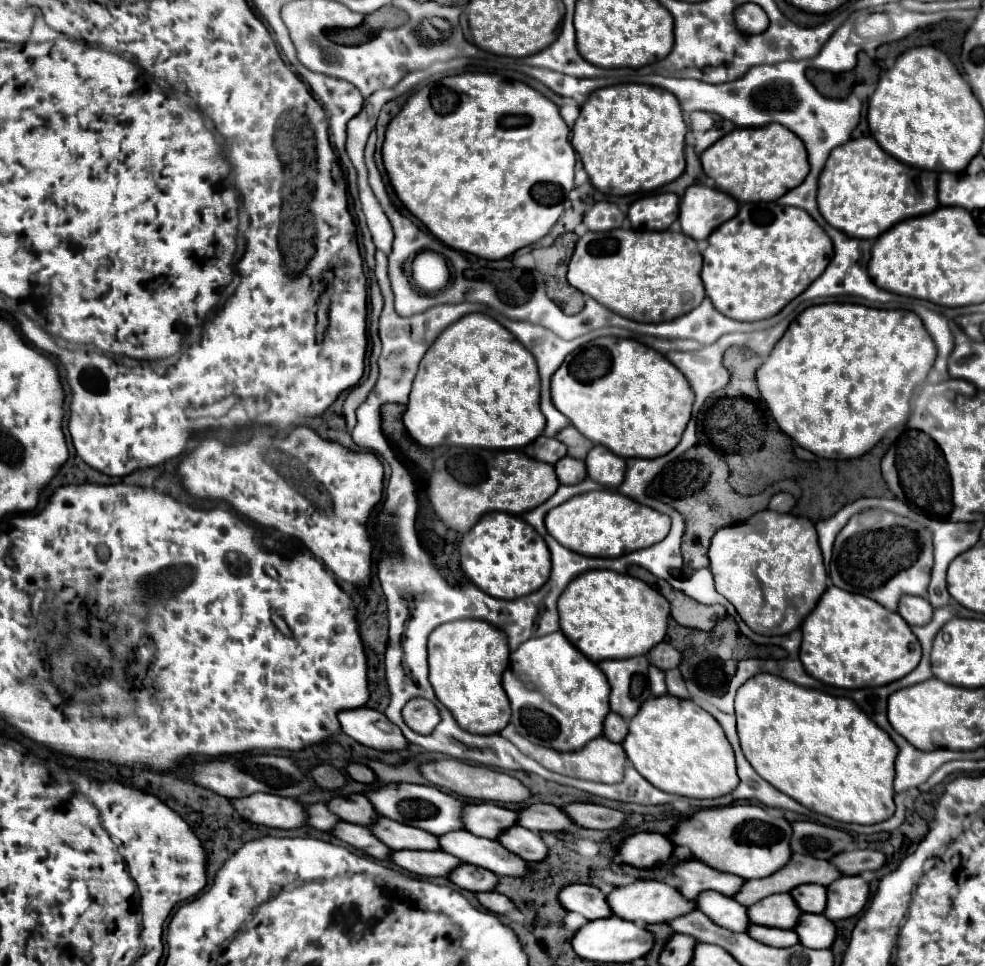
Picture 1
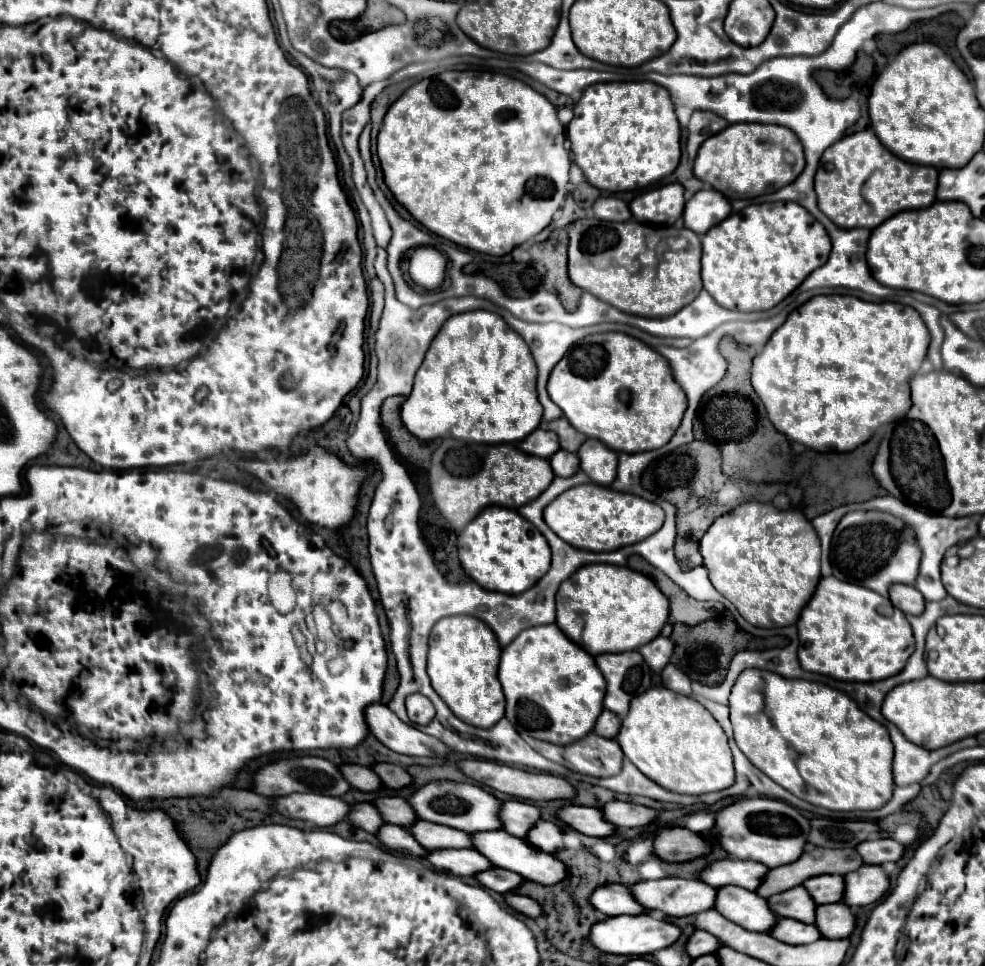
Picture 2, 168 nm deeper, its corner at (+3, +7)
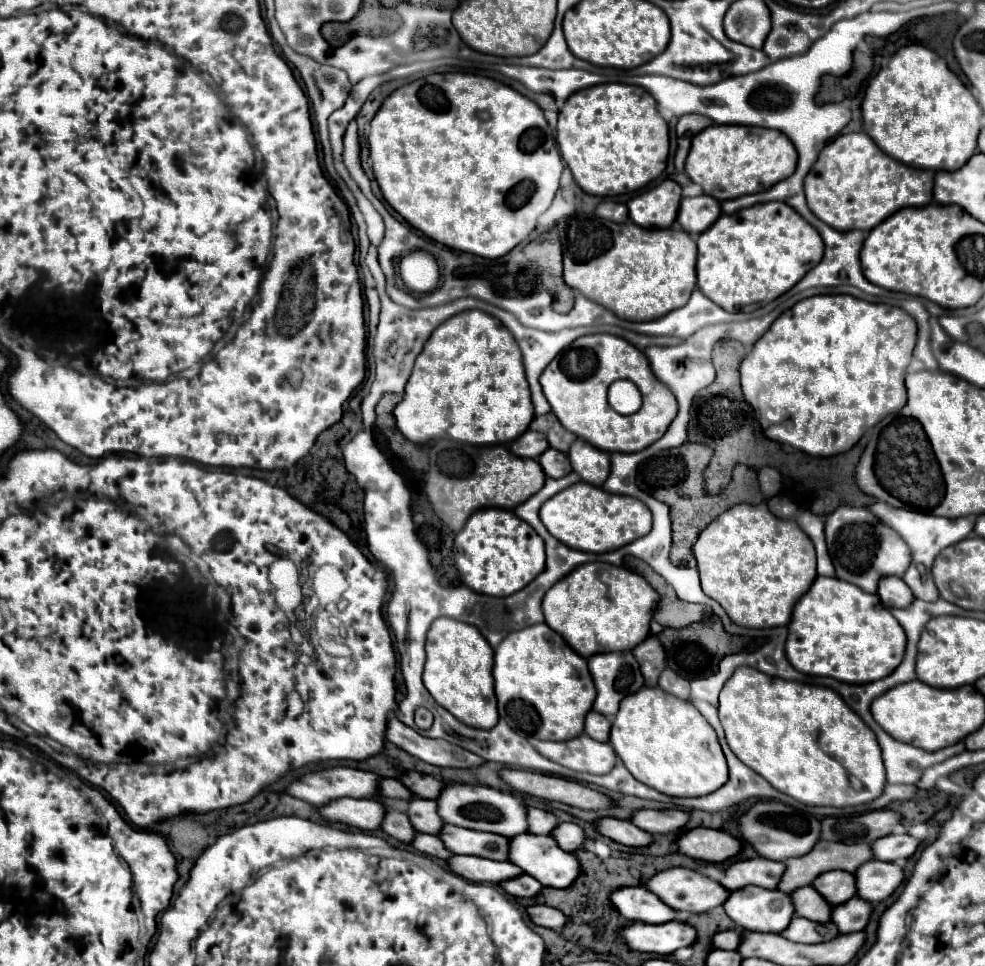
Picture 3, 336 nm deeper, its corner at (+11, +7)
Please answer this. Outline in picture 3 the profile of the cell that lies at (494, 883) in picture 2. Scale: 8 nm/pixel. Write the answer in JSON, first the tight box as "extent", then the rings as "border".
{"extent":[500,874,542,898],"border":[[[520,874],[520,878],[510,878],[500,882],[500,886],[506,890],[506,894],[512,896],[522,896],[522,898],[532,898],[538,894],[538,890],[542,890],[540,884],[536,884],[536,880],[532,876]]]}

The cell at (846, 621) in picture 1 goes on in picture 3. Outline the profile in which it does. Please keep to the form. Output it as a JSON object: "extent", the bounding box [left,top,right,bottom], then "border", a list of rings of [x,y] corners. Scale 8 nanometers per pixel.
{"extent":[786,576,906,684],"border":[[[818,576],[810,586],[810,590],[794,606],[794,614],[788,624],[786,658],[798,672],[810,676],[830,676],[846,684],[868,684],[892,674],[896,666],[902,662],[904,652],[906,652],[904,628],[888,612],[888,608],[882,606],[880,598],[838,578]]]}

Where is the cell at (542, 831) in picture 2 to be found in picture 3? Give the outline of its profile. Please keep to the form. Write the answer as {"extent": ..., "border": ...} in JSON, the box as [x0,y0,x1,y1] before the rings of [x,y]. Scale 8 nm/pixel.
{"extent":[550,822,584,852],"border":[[[560,822],[552,832],[550,836],[556,840],[556,844],[562,848],[562,850],[568,850],[568,852],[574,852],[582,846],[584,842],[584,832],[580,826],[572,824],[572,822]]]}

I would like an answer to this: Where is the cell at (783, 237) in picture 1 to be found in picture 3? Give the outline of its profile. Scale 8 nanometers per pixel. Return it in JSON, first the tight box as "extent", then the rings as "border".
{"extent":[696,202,824,312],"border":[[[784,202],[754,204],[738,212],[740,216],[722,214],[696,241],[696,288],[728,312],[772,302],[820,262],[824,252],[818,230]]]}

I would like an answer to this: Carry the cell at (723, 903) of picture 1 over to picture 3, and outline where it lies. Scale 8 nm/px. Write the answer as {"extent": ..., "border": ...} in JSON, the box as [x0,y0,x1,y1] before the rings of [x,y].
{"extent":[722,886,794,934],"border":[[[746,886],[746,888],[730,892],[726,902],[722,904],[722,910],[730,916],[730,920],[736,926],[744,930],[752,930],[752,932],[776,932],[778,934],[790,924],[790,918],[794,916],[792,902],[788,902],[788,894],[780,894],[778,890],[760,890],[758,886]]]}

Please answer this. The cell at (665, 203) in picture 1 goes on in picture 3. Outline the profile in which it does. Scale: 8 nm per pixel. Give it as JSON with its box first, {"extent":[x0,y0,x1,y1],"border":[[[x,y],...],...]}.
{"extent":[628,180,682,228],"border":[[[664,180],[656,188],[638,194],[628,202],[630,218],[644,228],[668,228],[678,214],[682,188],[674,180]]]}

